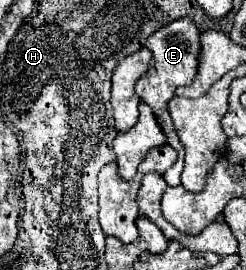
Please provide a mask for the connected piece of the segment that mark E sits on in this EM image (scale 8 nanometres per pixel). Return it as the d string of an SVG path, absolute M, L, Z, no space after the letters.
M179 18L179 20L173 20L169 22L167 26L159 28L157 32L153 32L153 36L149 36L147 40L147 48L153 52L153 60L151 60L151 66L149 66L149 72L145 76L139 78L139 82L135 84L135 92L137 96L141 96L141 100L145 104L149 104L153 108L153 114L157 118L157 122L161 124L163 132L167 134L167 142L169 146L173 146L179 154L177 162L163 174L165 182L169 186L179 186L181 184L181 172L183 172L183 144L173 128L173 122L171 122L171 116L169 116L169 110L167 110L167 102L173 98L173 92L175 88L179 86L189 86L189 82L193 82L195 74L197 74L197 58L201 54L201 44L199 44L199 30L195 26L193 20L189 18Z

